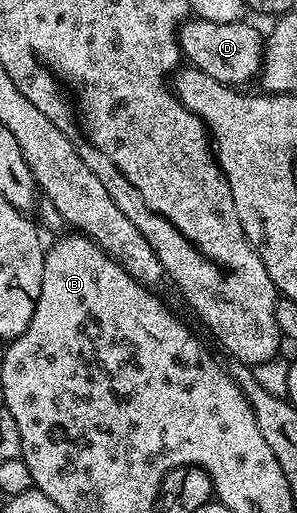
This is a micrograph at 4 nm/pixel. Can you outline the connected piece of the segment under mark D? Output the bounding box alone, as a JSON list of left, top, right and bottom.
[178,18,264,86]

